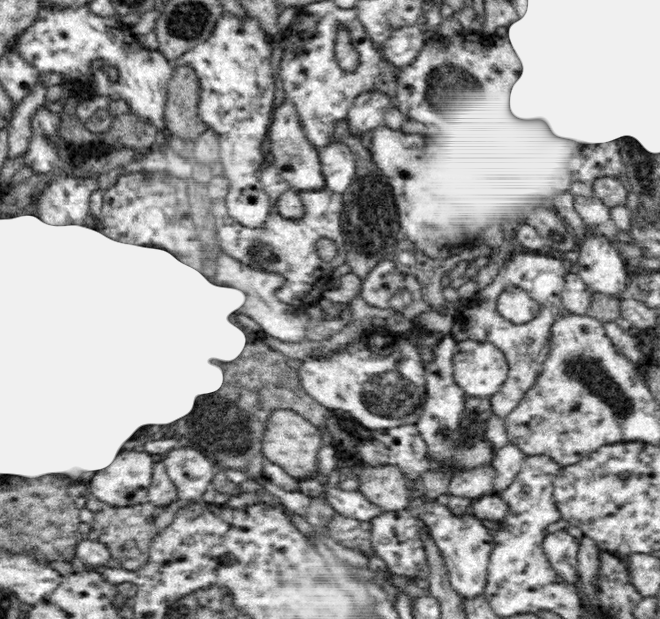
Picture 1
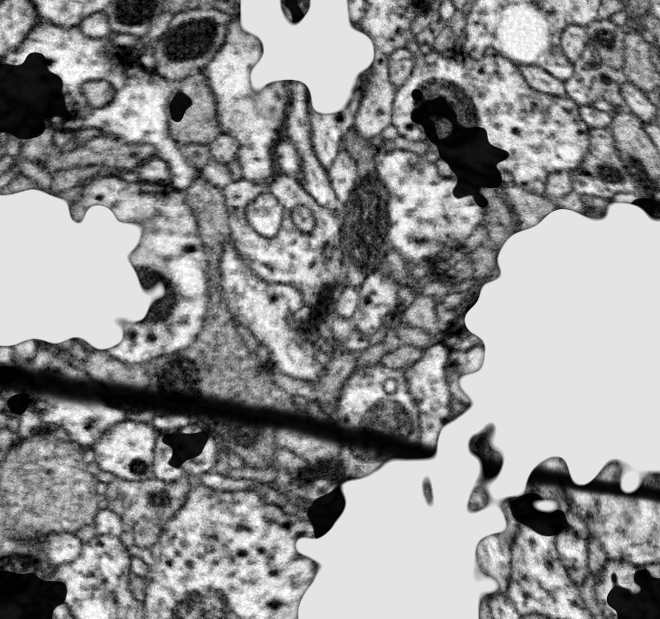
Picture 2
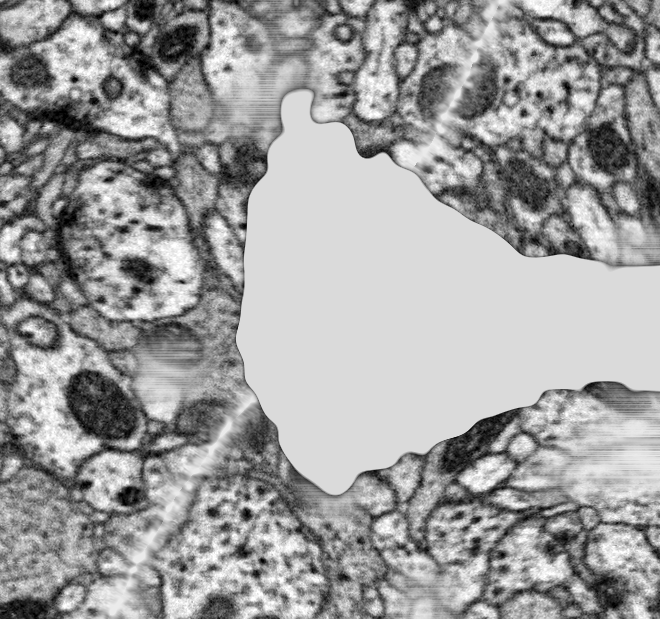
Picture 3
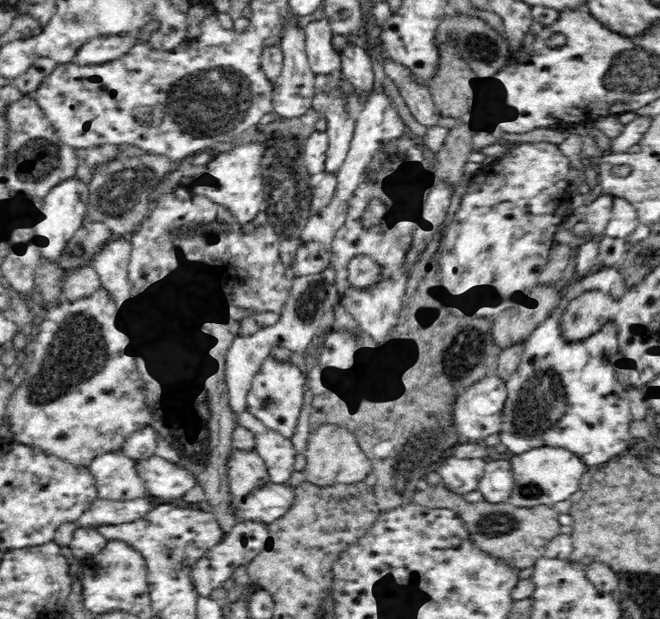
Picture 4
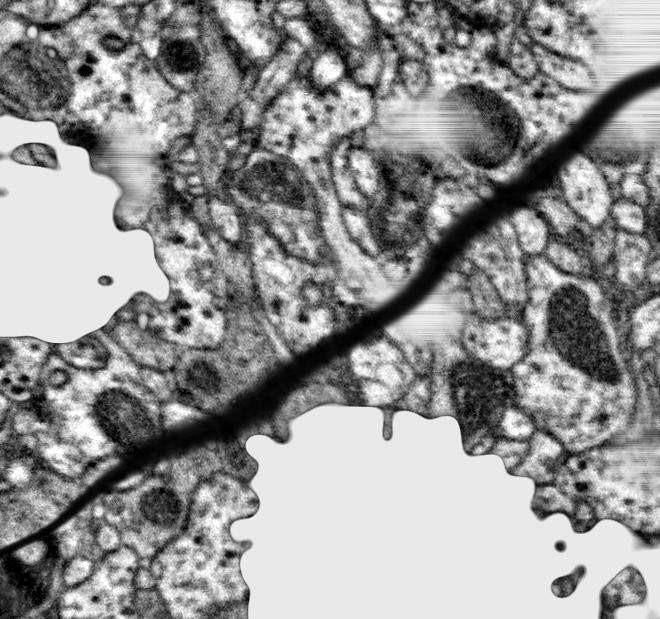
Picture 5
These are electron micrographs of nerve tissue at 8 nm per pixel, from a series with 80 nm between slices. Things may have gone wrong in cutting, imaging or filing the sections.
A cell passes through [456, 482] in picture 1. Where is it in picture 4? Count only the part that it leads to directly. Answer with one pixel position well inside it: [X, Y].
[166, 481]

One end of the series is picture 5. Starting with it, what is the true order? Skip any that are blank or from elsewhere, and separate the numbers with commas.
5, 4, 3, 2, 1

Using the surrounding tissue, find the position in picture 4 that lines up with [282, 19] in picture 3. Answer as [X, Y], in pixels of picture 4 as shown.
[369, 16]

